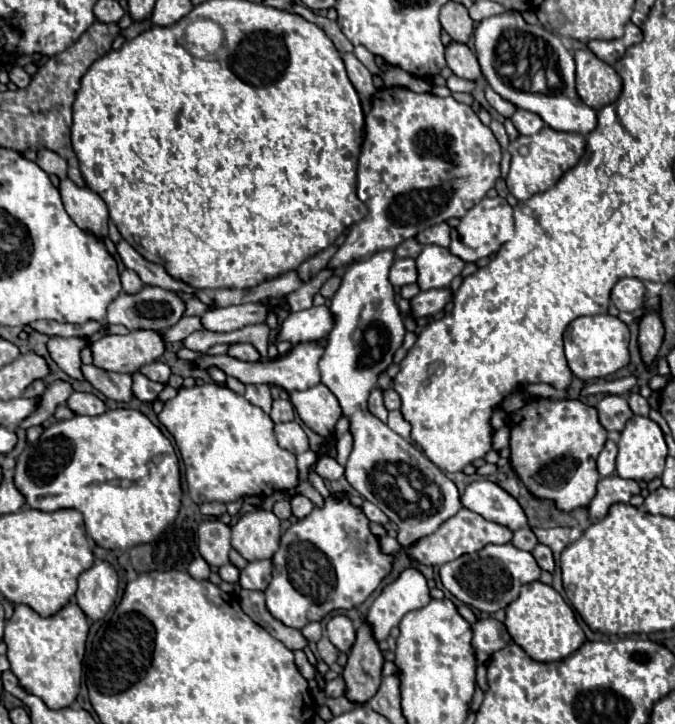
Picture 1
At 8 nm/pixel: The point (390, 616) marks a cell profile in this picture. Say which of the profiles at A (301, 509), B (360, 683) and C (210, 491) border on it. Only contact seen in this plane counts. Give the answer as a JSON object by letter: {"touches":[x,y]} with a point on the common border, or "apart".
{"A":"apart","B":{"touches":[372,630]},"C":"apart"}

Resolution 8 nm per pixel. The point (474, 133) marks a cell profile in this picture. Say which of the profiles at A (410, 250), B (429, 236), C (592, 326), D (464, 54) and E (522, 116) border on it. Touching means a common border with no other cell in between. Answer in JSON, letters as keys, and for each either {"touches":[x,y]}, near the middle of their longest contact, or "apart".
{"A":{"touches":[404,241]},"B":{"touches":[431,226]},"C":"apart","D":"apart","E":"apart"}

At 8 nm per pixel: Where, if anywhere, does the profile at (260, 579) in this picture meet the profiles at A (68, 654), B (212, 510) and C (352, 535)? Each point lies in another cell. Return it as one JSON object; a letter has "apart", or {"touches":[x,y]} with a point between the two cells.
{"A":"apart","B":"apart","C":{"touches":[271,575]}}

